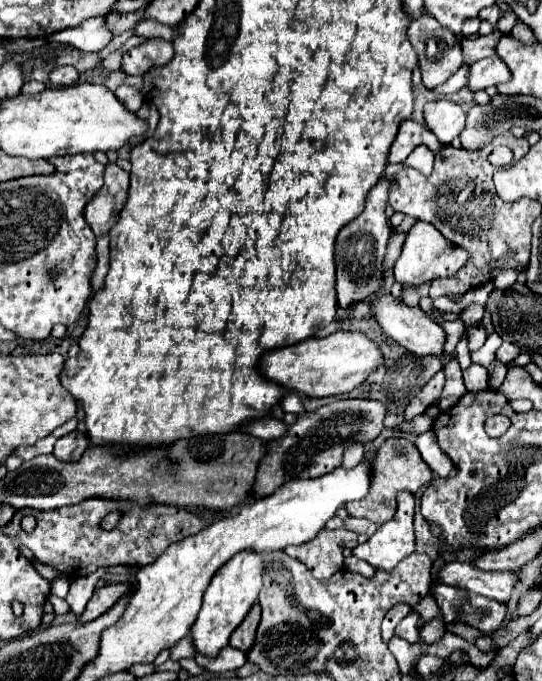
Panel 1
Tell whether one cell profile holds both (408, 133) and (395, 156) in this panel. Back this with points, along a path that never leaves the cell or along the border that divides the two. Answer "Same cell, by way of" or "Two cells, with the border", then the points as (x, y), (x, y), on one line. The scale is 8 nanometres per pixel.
Same cell, by way of (409, 147)

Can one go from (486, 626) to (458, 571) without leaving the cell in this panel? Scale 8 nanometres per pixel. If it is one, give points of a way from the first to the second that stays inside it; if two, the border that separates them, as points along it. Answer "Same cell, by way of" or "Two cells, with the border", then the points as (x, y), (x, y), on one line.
Two cells, with the border (464, 591), (480, 594), (481, 596), (486, 596), (487, 598), (492, 598), (493, 600), (497, 600), (497, 602), (506, 604)

